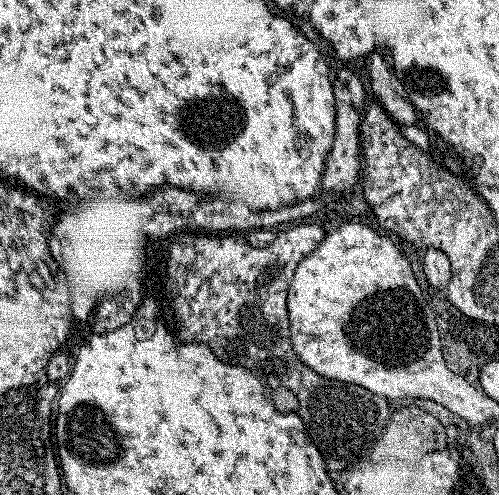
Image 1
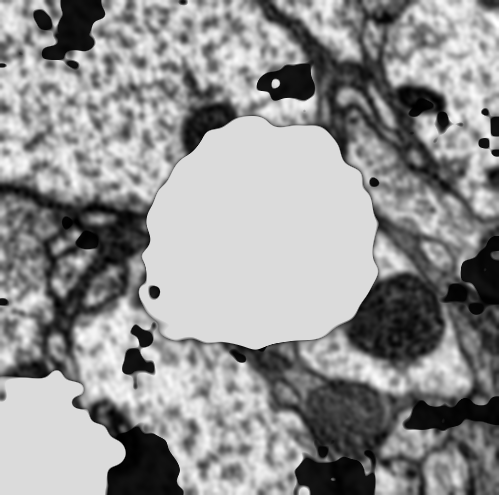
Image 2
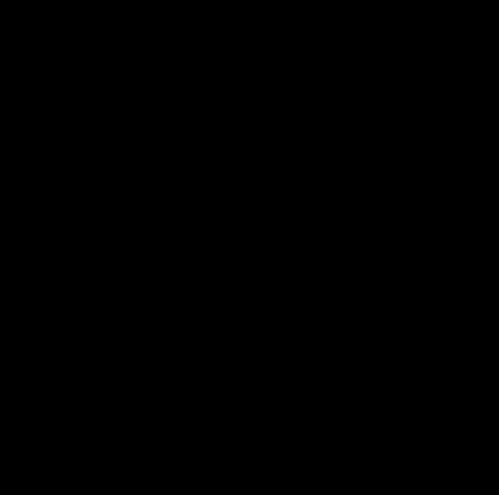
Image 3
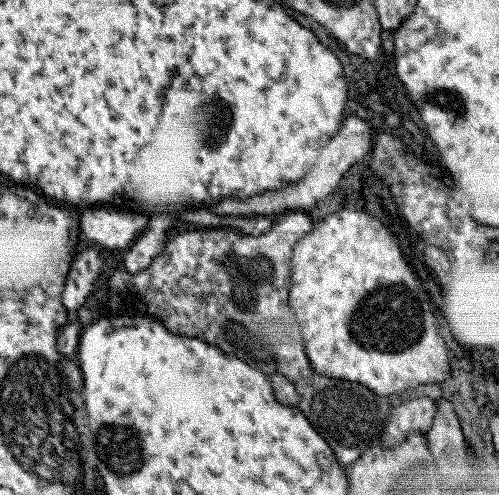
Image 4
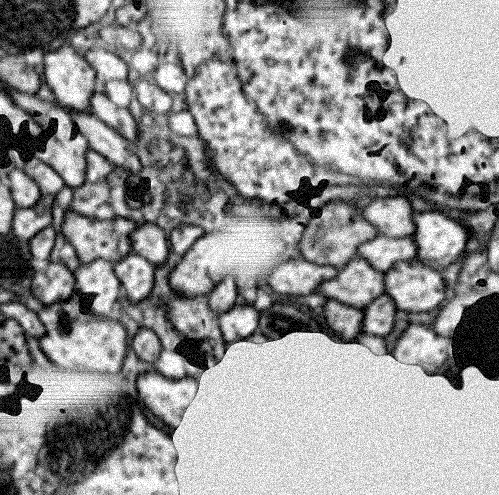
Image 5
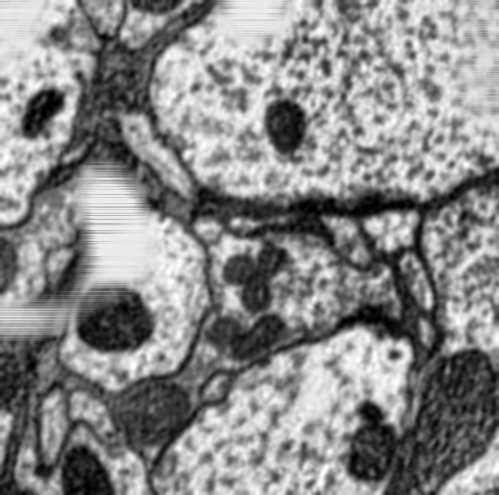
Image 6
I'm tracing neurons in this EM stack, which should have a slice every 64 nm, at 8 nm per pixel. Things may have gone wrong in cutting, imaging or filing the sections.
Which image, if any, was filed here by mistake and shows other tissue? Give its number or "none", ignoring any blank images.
5

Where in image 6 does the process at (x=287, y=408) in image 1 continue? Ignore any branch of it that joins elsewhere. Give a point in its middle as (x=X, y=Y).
(x=216, y=389)

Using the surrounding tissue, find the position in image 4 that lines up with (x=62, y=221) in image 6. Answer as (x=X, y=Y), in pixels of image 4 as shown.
(x=436, y=221)

